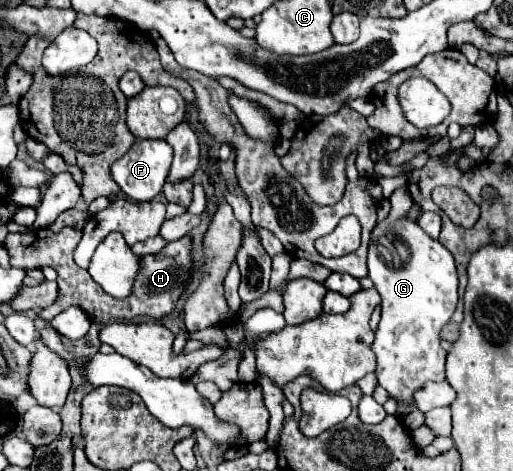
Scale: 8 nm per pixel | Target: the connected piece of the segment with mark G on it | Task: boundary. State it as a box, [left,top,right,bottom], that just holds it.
[369,186,457,404]

